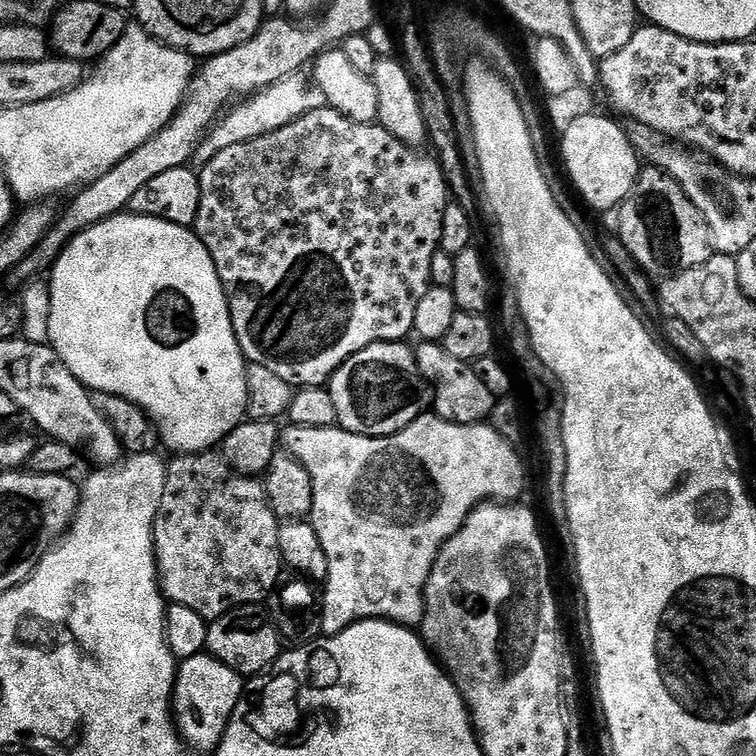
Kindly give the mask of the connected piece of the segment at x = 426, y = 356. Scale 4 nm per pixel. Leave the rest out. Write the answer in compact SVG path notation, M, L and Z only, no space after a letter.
M420 342L414 351L420 372L430 385L430 400L436 403L435 415L455 424L479 424L487 421L492 414L494 398L490 390L478 378L475 367L467 360L459 360L446 354L443 343Z

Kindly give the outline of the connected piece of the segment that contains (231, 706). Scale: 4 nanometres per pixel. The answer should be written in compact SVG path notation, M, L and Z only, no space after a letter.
M201 654L179 661L176 685L172 691L172 715L176 729L189 749L215 753L228 729L230 718L244 694L245 677L239 676L213 656Z

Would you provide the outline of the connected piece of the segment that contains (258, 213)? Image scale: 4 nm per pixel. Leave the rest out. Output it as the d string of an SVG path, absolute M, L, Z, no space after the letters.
M325 106L310 110L302 114L302 118L278 130L262 134L250 142L238 142L238 146L229 146L227 150L222 150L222 154L214 154L214 158L210 158L210 162L199 169L202 202L198 202L194 231L206 250L210 250L210 258L214 258L218 278L228 299L234 334L251 363L266 366L266 370L274 370L278 378L286 378L286 382L294 386L318 388L327 385L333 374L351 356L366 350L366 346L400 342L405 339L404 335L412 332L418 302L432 283L430 258L434 258L434 254L440 251L442 214L446 214L446 206L450 203L445 169L441 168L435 155L423 156L424 154L421 149L406 146L398 138L394 138L394 134L390 134L390 130L386 130L379 122L354 122Z

